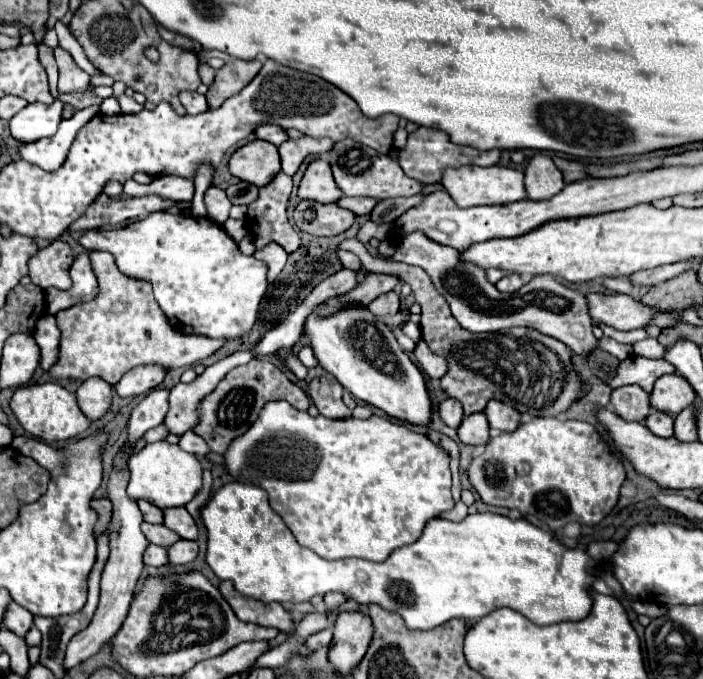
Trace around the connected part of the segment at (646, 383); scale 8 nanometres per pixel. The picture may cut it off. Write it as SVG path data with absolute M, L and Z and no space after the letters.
M633 354L627 360L623 360L619 368L615 368L611 376L607 376L605 382L612 389L627 386L627 384L637 384L645 392L651 392L657 378L675 371L671 364L667 364L667 360L651 360L651 358L641 358Z

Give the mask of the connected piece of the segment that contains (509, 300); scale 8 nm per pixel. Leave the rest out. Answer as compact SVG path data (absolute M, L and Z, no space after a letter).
M421 232L405 236L391 260L423 268L431 276L439 294L449 302L455 320L469 332L499 332L513 326L525 326L561 340L567 348L583 358L591 356L597 348L597 340L593 336L593 320L589 324L587 298L571 288L565 288L551 276L535 276L517 292L503 294L487 280L483 268L471 262L463 262L455 248L441 246Z

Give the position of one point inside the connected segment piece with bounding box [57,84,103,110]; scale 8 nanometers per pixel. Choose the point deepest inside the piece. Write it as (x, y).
(79, 100)

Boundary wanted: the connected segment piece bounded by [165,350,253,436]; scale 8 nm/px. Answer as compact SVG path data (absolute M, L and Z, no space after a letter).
M241 350L235 352L231 356L227 356L225 360L205 368L205 372L201 376L197 376L191 384L177 384L171 392L169 392L169 412L165 418L167 428L171 430L171 434L185 434L189 430L195 428L195 422L199 422L199 400L203 400L203 396L211 394L215 390L215 386L219 384L219 380L235 366L239 364L247 364L253 358L253 352Z

